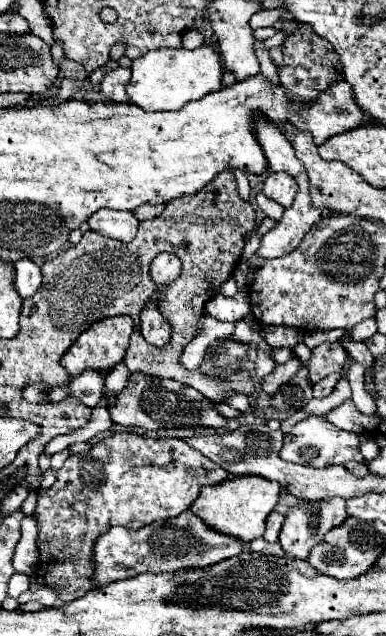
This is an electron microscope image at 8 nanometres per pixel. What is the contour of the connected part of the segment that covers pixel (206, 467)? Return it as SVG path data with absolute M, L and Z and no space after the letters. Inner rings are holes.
M115 432L109 438L93 444L91 450L71 454L57 472L57 480L51 488L39 494L35 518L39 522L39 570L45 576L47 586L63 588L61 600L71 602L91 590L91 554L95 540L113 526L141 528L155 520L167 520L187 510L199 496L201 486L219 484L229 474L215 462L207 460L201 452L195 452L179 438L151 438L135 432Z

